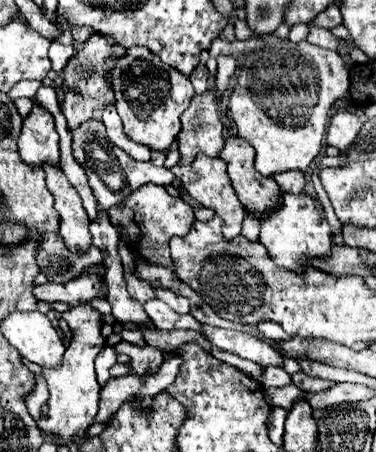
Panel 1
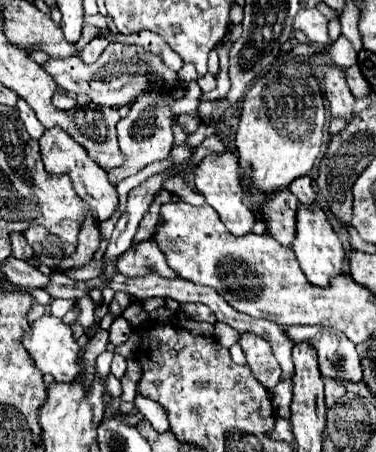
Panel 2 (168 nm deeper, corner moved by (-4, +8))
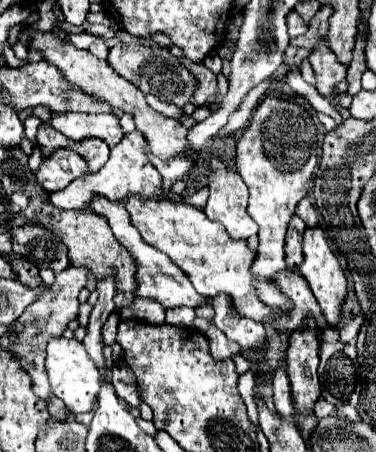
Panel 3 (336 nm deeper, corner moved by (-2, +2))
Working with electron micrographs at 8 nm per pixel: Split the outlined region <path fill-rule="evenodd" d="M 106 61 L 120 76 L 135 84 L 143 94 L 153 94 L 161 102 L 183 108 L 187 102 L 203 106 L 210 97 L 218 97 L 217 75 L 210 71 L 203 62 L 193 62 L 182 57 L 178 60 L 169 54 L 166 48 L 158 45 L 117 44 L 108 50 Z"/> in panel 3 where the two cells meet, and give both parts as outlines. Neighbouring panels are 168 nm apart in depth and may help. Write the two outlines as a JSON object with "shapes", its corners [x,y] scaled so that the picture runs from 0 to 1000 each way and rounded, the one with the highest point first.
{"shapes":[[[[319,95],[287,111],[282,135],[319,168],[335,173],[348,186],[359,186],[380,208],[407,208],[428,226],[463,230],[479,241],[497,226],[511,226],[513,204],[529,186],[524,173],[481,142],[473,128],[449,119],[441,106],[428,106],[420,100]]],[[[495,124],[476,131],[476,135],[529,181],[524,195],[519,195],[519,204],[513,204],[513,228],[540,235],[543,228],[553,223],[556,215],[580,215],[577,166],[559,157],[540,137],[513,137],[511,133],[503,133],[503,128],[495,128]]]]}

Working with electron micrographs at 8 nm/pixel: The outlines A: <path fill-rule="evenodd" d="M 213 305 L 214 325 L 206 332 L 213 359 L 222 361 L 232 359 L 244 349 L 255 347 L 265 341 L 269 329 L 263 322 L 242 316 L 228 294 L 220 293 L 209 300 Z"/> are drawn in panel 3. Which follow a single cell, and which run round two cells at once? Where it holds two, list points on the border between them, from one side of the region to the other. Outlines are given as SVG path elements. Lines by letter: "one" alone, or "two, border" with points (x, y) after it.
A: two, border (213, 325), (216, 325), (228, 339), (234, 341), (241, 350)

